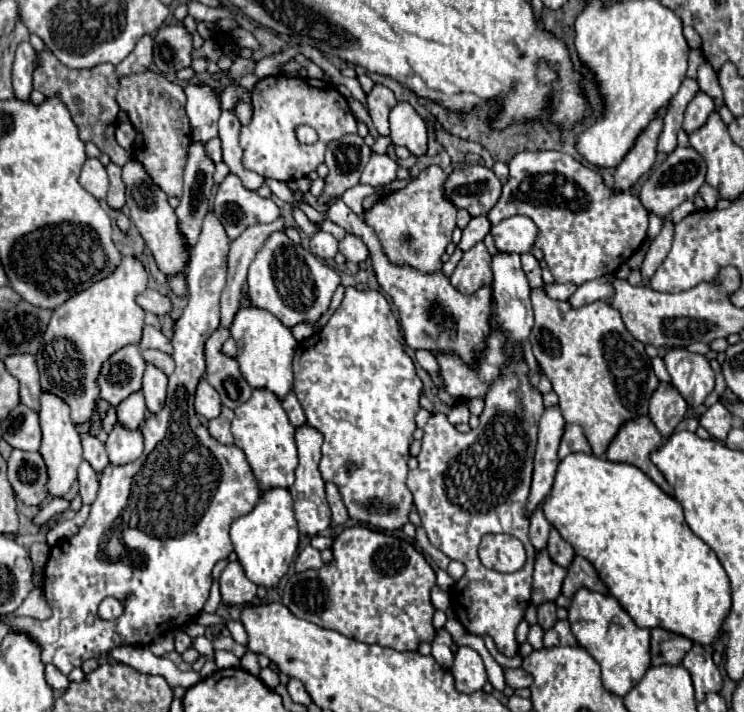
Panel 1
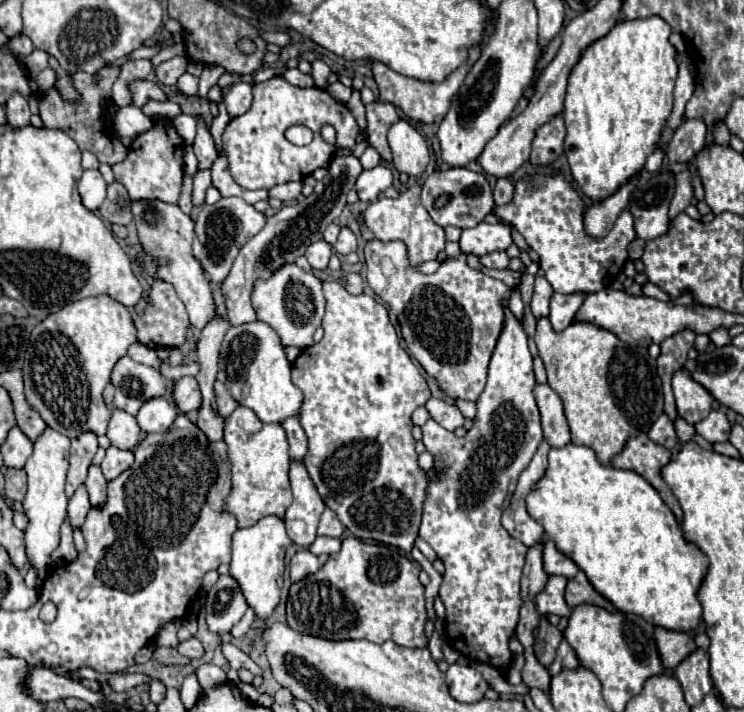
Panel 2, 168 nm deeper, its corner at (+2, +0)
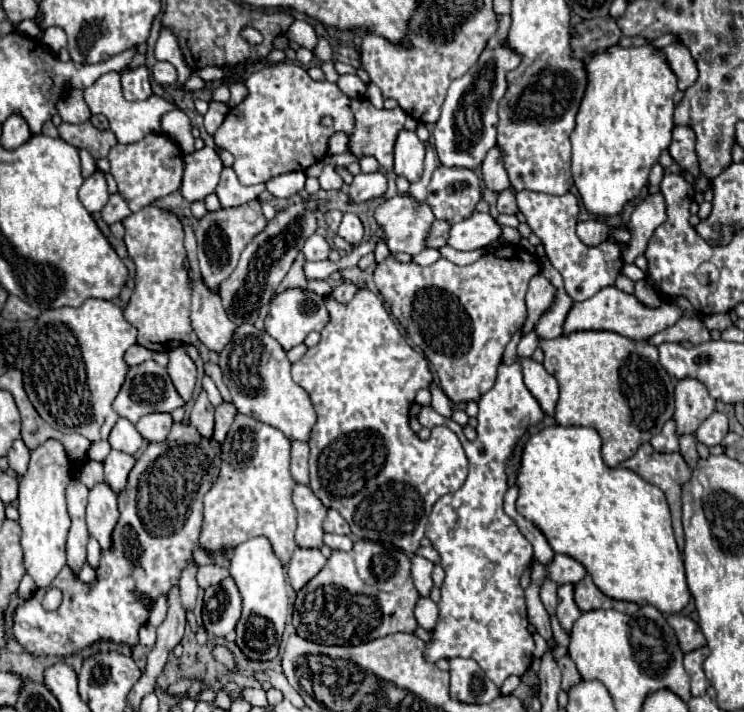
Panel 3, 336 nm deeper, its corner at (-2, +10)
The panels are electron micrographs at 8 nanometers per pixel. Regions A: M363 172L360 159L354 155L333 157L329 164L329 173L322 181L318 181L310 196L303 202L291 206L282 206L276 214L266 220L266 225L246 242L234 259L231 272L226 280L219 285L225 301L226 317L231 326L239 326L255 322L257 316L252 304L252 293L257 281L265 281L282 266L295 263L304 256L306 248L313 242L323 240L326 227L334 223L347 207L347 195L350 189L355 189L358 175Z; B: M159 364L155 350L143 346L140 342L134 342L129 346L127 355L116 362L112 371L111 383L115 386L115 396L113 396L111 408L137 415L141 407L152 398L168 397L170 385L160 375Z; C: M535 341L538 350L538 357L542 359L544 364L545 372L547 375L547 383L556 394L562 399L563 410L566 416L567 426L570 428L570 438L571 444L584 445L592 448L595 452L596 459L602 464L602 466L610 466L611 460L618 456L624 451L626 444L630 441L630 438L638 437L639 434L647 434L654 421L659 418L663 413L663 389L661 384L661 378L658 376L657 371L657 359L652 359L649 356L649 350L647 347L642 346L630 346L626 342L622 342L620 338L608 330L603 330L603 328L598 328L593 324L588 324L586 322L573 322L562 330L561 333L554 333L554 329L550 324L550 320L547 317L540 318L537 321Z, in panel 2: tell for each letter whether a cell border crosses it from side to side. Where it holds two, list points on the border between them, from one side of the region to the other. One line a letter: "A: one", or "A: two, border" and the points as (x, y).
A: one
B: two, border (126, 355), (140, 363), (158, 369)
C: one

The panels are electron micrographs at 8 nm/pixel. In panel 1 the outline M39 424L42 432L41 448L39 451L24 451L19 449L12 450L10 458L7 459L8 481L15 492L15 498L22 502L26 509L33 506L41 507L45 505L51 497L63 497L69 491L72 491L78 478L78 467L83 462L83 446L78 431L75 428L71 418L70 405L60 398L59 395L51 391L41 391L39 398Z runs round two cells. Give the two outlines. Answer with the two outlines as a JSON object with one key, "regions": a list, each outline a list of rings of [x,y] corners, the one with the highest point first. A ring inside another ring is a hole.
{"regions":[[[[41,391],[39,424],[42,432],[40,455],[48,470],[47,490],[51,497],[63,497],[72,491],[78,478],[78,467],[83,462],[83,446],[71,418],[70,405],[51,391]]],[[[14,449],[11,453],[10,458],[7,459],[7,475],[8,481],[15,492],[15,498],[22,502],[26,509],[45,505],[47,500],[51,498],[51,494],[47,490],[49,477],[44,458],[42,458],[39,451],[30,452]]]]}

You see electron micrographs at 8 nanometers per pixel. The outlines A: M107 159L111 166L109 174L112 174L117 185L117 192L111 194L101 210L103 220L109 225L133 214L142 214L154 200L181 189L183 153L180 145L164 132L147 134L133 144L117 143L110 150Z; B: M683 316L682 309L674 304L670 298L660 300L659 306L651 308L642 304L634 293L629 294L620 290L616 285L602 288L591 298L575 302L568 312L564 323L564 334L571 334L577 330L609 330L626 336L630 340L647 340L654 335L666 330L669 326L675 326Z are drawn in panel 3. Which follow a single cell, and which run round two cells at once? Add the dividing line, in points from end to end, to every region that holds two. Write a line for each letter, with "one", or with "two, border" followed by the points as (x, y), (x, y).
A: two, border (117, 192), (126, 200), (127, 206), (134, 213)
B: one

